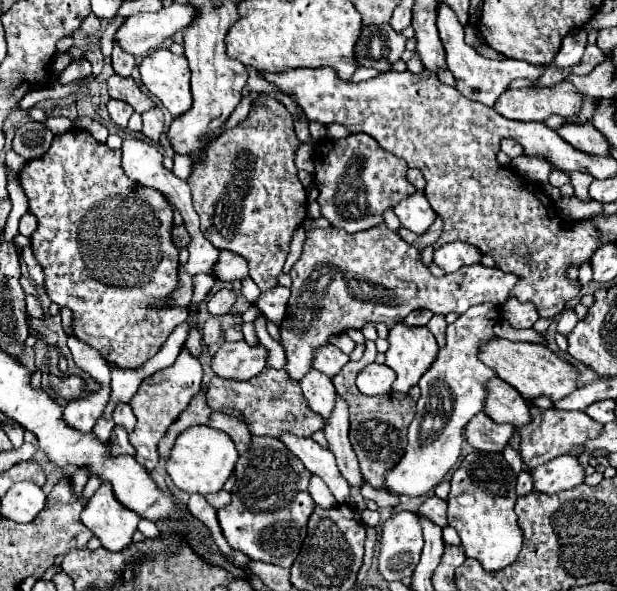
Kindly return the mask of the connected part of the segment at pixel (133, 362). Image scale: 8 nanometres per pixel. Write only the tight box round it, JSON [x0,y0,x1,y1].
[19,128,189,370]

